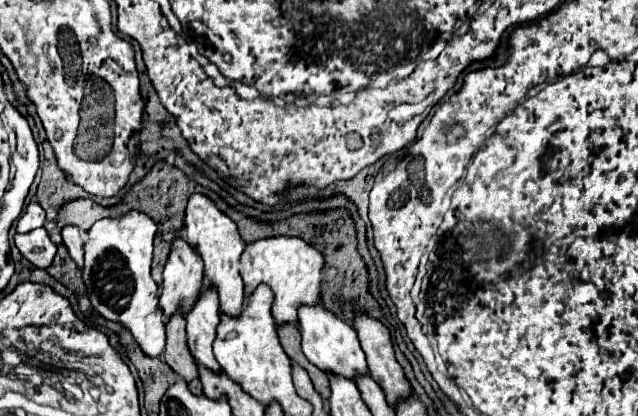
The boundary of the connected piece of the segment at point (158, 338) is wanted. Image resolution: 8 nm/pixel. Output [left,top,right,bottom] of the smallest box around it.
[83,211,165,357]

